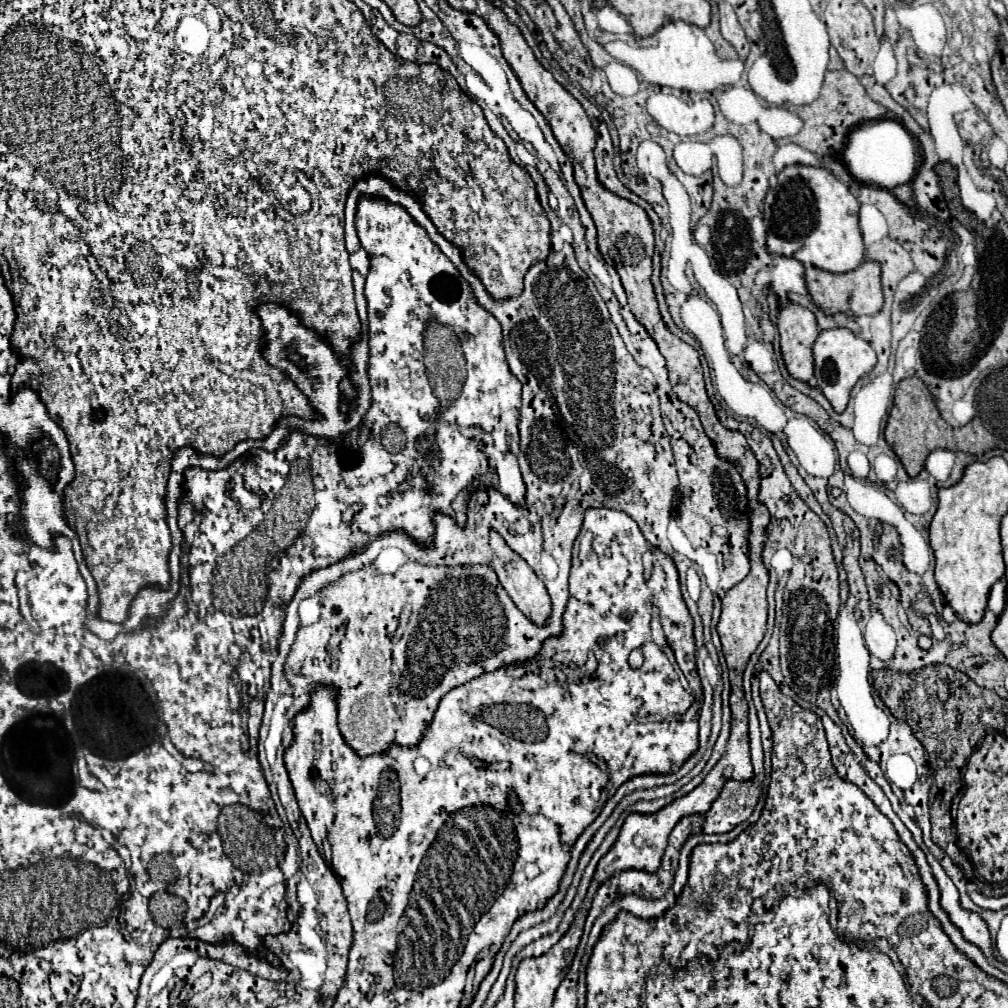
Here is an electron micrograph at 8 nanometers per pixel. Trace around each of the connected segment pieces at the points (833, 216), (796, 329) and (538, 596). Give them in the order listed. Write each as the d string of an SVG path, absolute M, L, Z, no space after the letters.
M786 166L768 190L762 214L768 226L766 248L774 256L800 260L832 274L852 272L864 260L864 244L858 230L858 200L826 168Z
M788 304L780 310L776 326L780 332L782 358L790 376L808 382L814 372L812 344L820 334L814 314L798 304Z
M494 530L490 532L490 548L492 548L492 568L498 574L502 588L508 592L516 608L520 608L520 612L524 612L524 616L528 616L528 620L532 620L534 624L540 624L540 626L548 624L548 616L552 614L552 602L550 602L550 594L544 582L538 580L534 570L518 554L514 554L506 546L506 542L500 538L500 534L496 534Z

